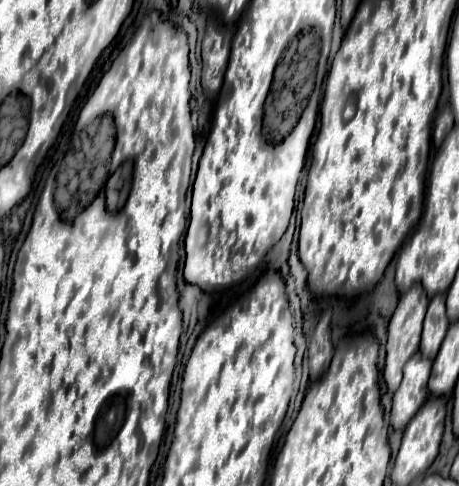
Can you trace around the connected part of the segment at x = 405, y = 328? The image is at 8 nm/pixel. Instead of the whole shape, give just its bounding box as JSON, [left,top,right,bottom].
[385,285,429,395]

